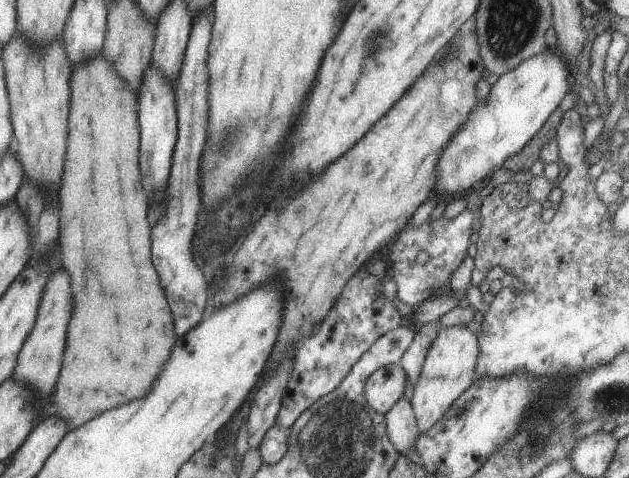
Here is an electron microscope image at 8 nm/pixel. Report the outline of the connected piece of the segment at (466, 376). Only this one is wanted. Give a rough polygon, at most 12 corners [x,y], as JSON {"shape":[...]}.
{"shape":[[467,326],[440,327],[413,383],[419,434],[476,377]]}

